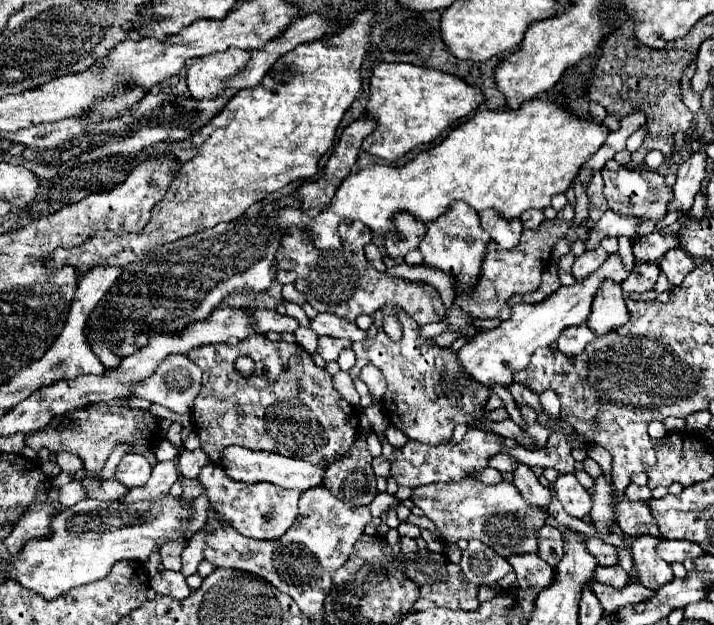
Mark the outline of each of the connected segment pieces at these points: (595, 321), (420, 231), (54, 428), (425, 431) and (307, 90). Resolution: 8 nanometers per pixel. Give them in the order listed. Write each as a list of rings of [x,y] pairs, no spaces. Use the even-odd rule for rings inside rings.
[[[611,279],[603,281],[603,285],[595,293],[593,309],[587,321],[595,335],[607,335],[609,331],[613,331],[613,327],[625,325],[629,321],[629,313],[619,283]]]
[[[407,211],[397,213],[393,217],[393,223],[395,223],[397,235],[391,233],[391,235],[385,237],[385,251],[387,251],[389,257],[399,257],[399,255],[403,257],[409,251],[419,247],[421,239],[425,237],[427,225]]]
[[[115,399],[115,403],[109,407],[105,403],[95,403],[83,409],[69,411],[65,415],[59,415],[53,419],[45,429],[35,431],[25,437],[25,445],[31,447],[33,451],[39,451],[41,447],[47,447],[49,451],[69,451],[73,455],[79,455],[85,463],[85,471],[89,473],[99,473],[109,459],[113,447],[117,443],[127,443],[131,445],[131,453],[141,453],[149,459],[149,463],[157,463],[157,457],[153,453],[155,443],[161,439],[161,431],[157,425],[157,419],[151,417],[147,411],[135,411],[125,405],[127,399]]]
[[[383,305],[381,311],[373,315],[373,319],[379,329],[377,337],[353,343],[356,363],[348,373],[352,378],[358,377],[361,369],[368,364],[375,365],[383,373],[387,381],[383,409],[389,415],[393,427],[403,431],[413,441],[437,445],[451,439],[457,423],[469,423],[471,419],[483,417],[491,389],[483,387],[463,371],[457,353],[453,353],[449,347],[435,345],[427,337],[421,337],[419,325],[399,305]],[[385,315],[397,315],[401,319],[403,337],[399,341],[391,341],[385,335],[381,327]]]
[[[373,9],[361,11],[339,35],[297,45],[293,51],[277,59],[277,63],[265,73],[263,81],[253,89],[239,91],[229,103],[215,115],[203,129],[185,141],[185,147],[195,147],[197,155],[183,163],[177,177],[171,183],[171,191],[153,207],[153,217],[141,233],[101,233],[91,241],[71,251],[55,251],[47,259],[49,269],[63,265],[75,267],[79,273],[97,265],[125,267],[133,261],[153,255],[163,243],[177,241],[181,237],[205,231],[217,223],[233,221],[245,213],[247,207],[261,201],[267,193],[273,193],[297,179],[311,179],[317,173],[321,155],[333,145],[335,129],[343,113],[361,95],[361,63],[369,47],[369,19]]]

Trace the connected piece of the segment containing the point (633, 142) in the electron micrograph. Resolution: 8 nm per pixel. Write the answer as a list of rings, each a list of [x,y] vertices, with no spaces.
[[[641,125],[631,137],[629,137],[629,141],[627,141],[627,151],[637,151],[639,147],[641,147],[641,143],[643,143],[643,139],[645,139],[645,135],[647,135],[647,125]]]

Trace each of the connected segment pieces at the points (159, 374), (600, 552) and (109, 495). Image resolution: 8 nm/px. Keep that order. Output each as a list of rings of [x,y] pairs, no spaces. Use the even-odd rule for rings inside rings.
[[[169,355],[149,379],[145,379],[133,389],[133,395],[163,405],[175,413],[191,413],[193,399],[199,395],[199,389],[201,389],[201,369],[193,361],[189,361],[187,355]]]
[[[585,537],[585,545],[587,545],[589,553],[593,553],[597,557],[599,565],[609,567],[609,565],[619,563],[619,555],[617,555],[617,549],[613,545],[607,545],[597,537]]]
[[[83,475],[79,481],[81,481],[87,497],[99,499],[99,501],[119,501],[121,495],[125,495],[125,489],[127,489],[115,477],[103,479],[97,485],[95,485],[95,475]]]

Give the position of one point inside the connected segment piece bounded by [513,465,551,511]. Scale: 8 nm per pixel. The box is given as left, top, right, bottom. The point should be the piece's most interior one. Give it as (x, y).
(531, 490)

